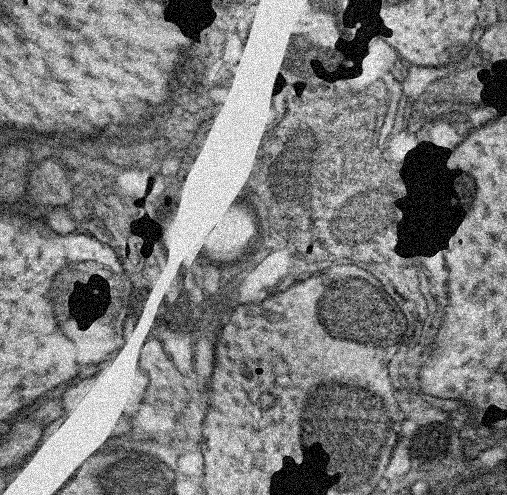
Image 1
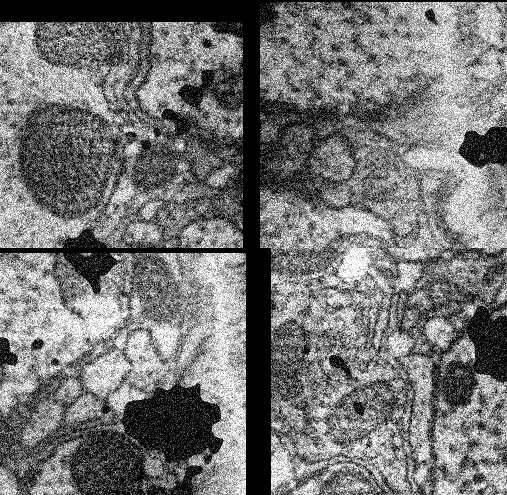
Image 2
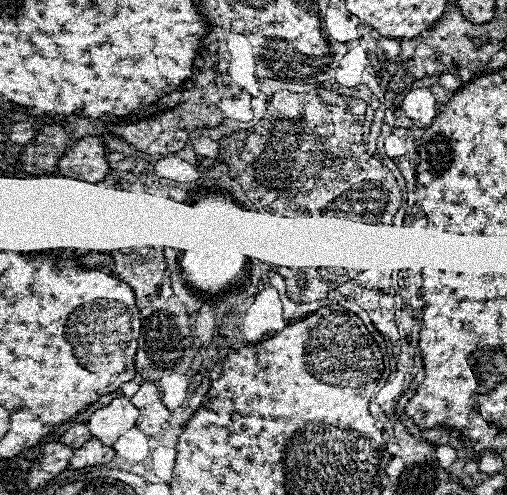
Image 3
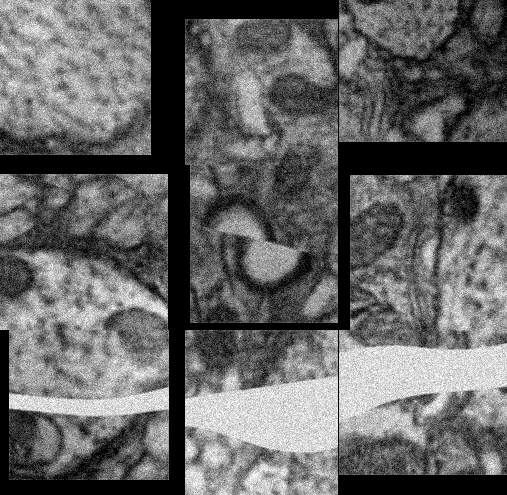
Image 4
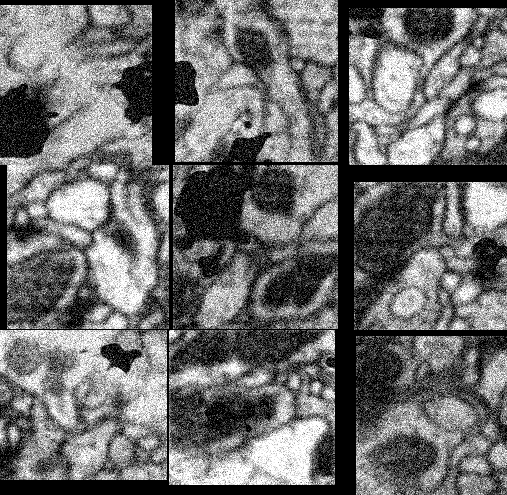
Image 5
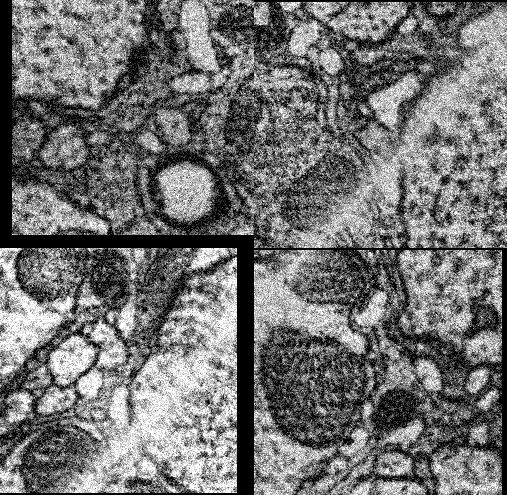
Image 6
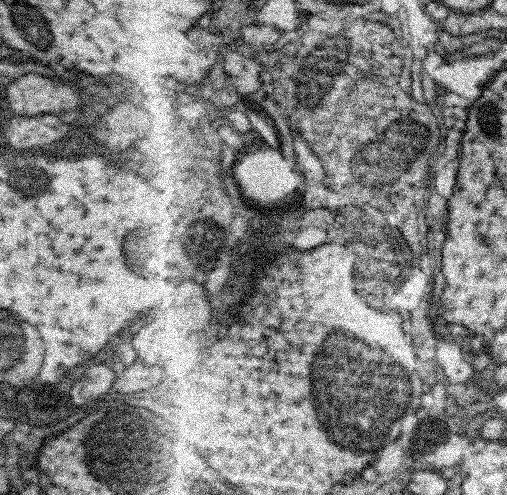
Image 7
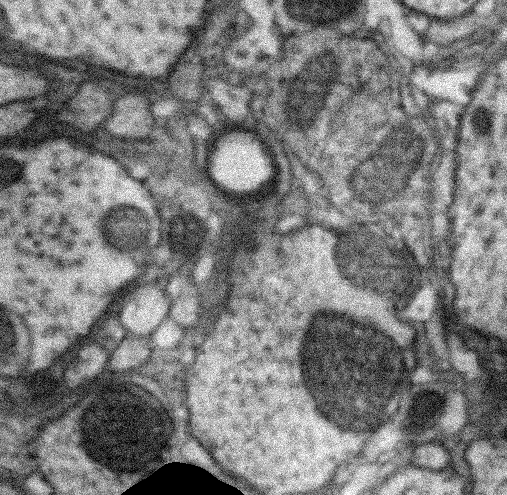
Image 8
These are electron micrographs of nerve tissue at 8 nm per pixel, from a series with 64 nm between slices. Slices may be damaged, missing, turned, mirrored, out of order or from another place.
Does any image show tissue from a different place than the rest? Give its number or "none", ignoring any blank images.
5

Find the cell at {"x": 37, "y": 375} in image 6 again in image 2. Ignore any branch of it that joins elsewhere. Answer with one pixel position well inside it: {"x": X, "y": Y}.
{"x": 68, "y": 393}

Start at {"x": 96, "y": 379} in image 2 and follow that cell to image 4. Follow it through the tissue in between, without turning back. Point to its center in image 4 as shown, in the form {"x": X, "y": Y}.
{"x": 161, "y": 436}

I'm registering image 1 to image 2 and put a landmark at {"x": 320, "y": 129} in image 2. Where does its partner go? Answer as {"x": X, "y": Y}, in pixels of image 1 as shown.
{"x": 39, "y": 148}

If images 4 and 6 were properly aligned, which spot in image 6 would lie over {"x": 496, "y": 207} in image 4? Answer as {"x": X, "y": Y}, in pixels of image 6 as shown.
{"x": 458, "y": 138}

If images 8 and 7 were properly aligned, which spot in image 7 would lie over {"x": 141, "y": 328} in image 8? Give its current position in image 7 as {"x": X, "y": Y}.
{"x": 157, "y": 351}

